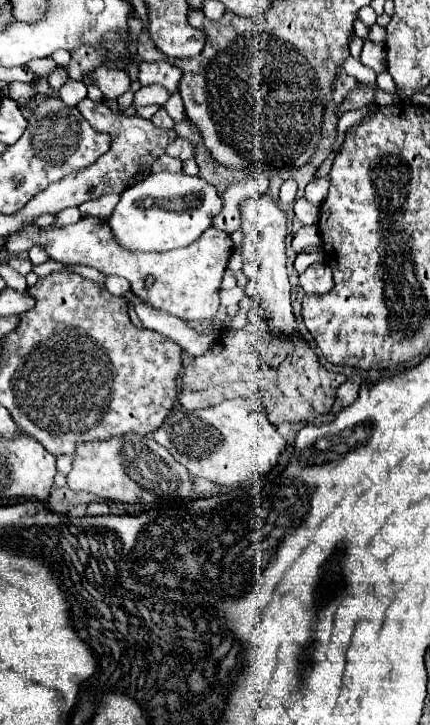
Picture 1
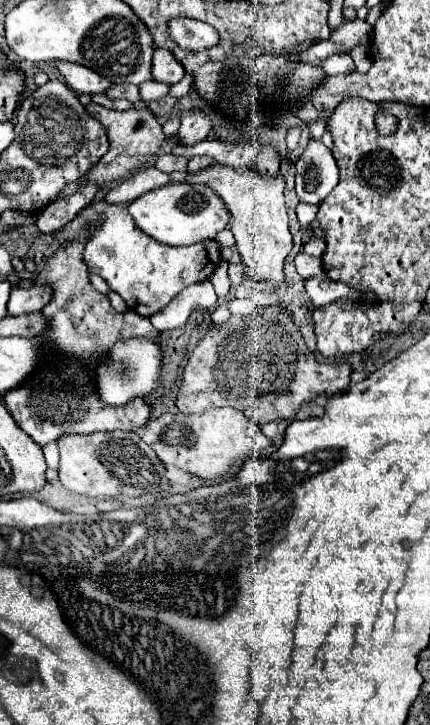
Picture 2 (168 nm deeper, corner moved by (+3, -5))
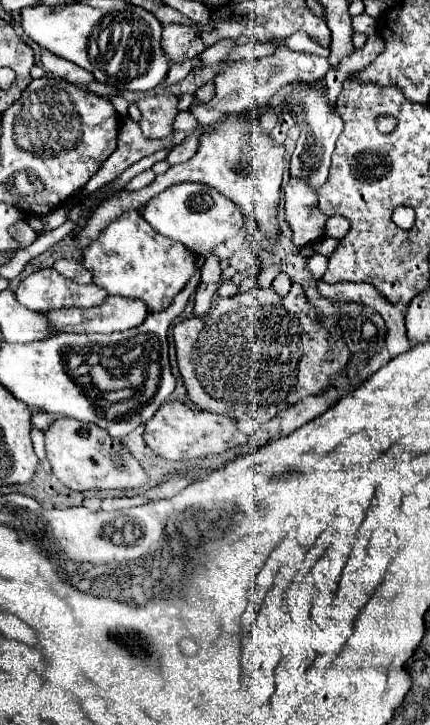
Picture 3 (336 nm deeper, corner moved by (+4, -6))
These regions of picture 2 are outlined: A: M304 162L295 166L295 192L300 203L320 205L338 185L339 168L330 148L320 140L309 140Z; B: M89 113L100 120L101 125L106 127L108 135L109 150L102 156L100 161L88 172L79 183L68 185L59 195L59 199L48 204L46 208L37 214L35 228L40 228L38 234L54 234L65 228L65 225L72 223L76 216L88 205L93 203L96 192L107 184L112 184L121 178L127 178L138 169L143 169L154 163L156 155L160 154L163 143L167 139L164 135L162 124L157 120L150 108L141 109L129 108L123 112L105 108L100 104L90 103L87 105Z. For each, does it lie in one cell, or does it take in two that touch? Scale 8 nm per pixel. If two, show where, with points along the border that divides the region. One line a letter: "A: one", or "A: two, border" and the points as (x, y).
A: one
B: two, border (101, 186), (87, 183), (71, 194), (59, 197)

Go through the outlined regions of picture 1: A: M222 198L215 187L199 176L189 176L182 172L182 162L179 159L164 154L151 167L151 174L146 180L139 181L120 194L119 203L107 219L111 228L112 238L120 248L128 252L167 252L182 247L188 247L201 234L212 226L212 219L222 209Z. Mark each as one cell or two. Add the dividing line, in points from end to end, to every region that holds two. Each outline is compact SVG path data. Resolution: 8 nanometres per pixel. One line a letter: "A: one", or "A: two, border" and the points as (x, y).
A: two, border (181, 172), (161, 171), (151, 173)

